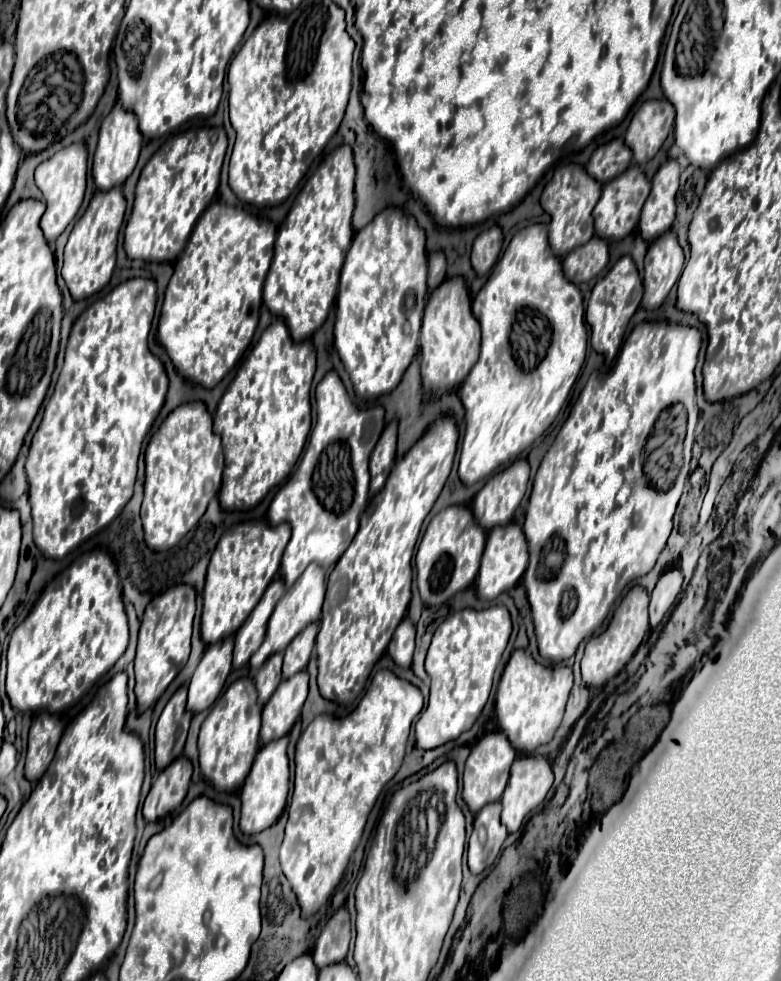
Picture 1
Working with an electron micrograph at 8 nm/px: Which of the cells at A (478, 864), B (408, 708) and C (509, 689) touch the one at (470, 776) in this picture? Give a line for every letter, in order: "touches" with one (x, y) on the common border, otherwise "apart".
A: touches (486, 805)
B: apart
C: touches (508, 740)

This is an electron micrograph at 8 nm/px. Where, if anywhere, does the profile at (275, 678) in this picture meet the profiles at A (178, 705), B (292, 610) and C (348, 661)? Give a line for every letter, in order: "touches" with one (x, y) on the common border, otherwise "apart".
A: apart
B: touches (267, 660)
C: apart

